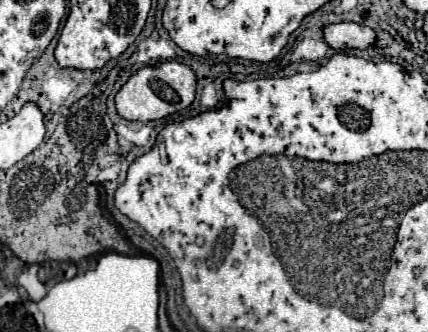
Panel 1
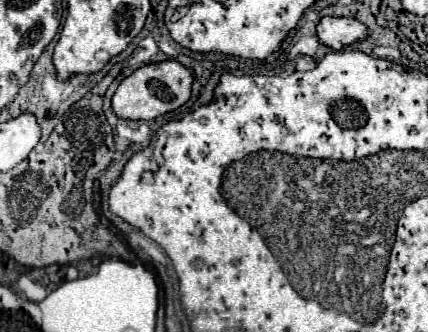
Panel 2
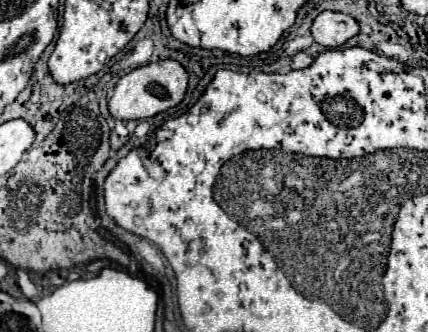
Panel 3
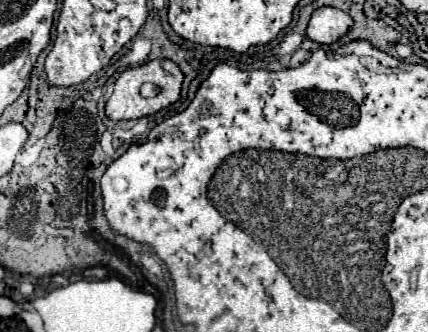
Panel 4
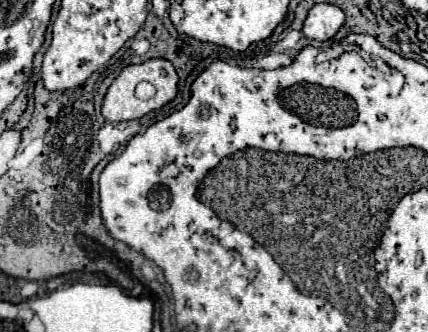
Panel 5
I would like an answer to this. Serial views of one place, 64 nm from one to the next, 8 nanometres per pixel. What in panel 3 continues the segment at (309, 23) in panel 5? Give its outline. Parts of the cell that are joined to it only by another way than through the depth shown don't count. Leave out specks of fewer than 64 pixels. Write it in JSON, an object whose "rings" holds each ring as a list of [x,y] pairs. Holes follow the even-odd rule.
{"rings":[[[320,12],[312,22],[312,38],[314,42],[326,46],[326,48],[340,48],[346,40],[356,36],[360,32],[358,22],[342,12]]]}

